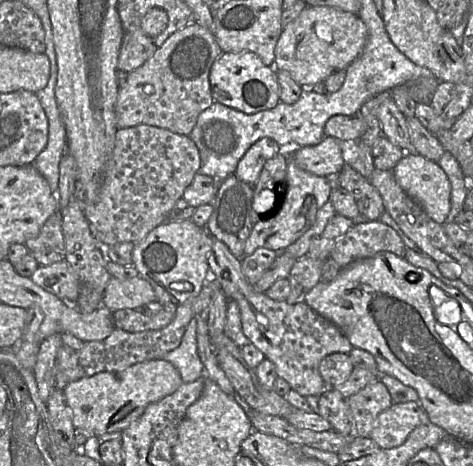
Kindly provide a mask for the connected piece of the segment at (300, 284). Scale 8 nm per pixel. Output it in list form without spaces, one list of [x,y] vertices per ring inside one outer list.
[[[308,255],[295,262],[288,277],[291,292],[286,301],[289,304],[304,303],[306,294],[322,279],[323,263]]]

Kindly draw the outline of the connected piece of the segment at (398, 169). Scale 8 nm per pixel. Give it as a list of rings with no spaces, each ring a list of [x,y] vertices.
[[[406,153],[392,171],[403,191],[419,203],[431,219],[444,225],[451,209],[451,185],[439,164],[422,155]]]

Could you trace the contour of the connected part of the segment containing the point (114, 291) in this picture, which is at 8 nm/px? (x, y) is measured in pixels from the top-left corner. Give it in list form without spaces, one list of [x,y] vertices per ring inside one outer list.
[[[110,278],[102,298],[102,306],[112,313],[121,309],[138,309],[151,302],[157,302],[151,284],[142,278]]]

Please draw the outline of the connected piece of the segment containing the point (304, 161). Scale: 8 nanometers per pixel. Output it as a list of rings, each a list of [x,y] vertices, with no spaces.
[[[330,136],[316,145],[298,148],[290,157],[301,169],[327,178],[334,178],[345,165],[341,141]]]

